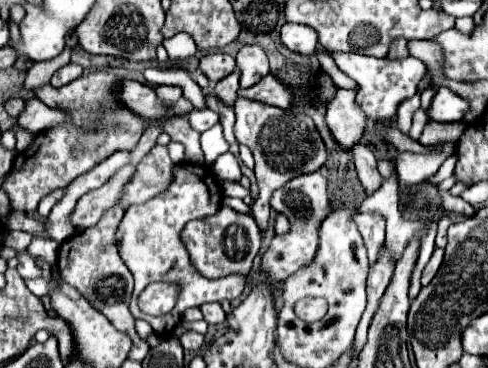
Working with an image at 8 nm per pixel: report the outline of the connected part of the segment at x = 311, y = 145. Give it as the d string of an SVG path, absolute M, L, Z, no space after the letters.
M237 98L233 108L235 108L235 116L237 116L237 122L235 122L237 142L249 146L249 150L253 152L253 158L255 158L255 176L257 176L257 184L259 184L259 198L251 206L251 214L253 214L255 222L259 222L261 234L265 234L267 226L269 226L269 212L271 212L269 198L271 198L273 190L287 184L295 176L319 170L327 160L327 152L325 152L323 140L313 124L313 120L299 110L283 110L283 108L263 104L263 102L251 102L247 98Z

